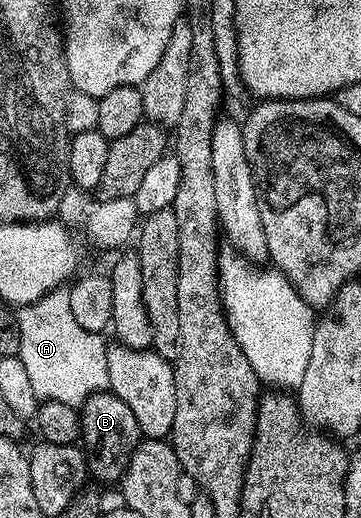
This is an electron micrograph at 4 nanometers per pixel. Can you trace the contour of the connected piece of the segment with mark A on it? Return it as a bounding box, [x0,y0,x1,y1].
[16,290,108,407]

